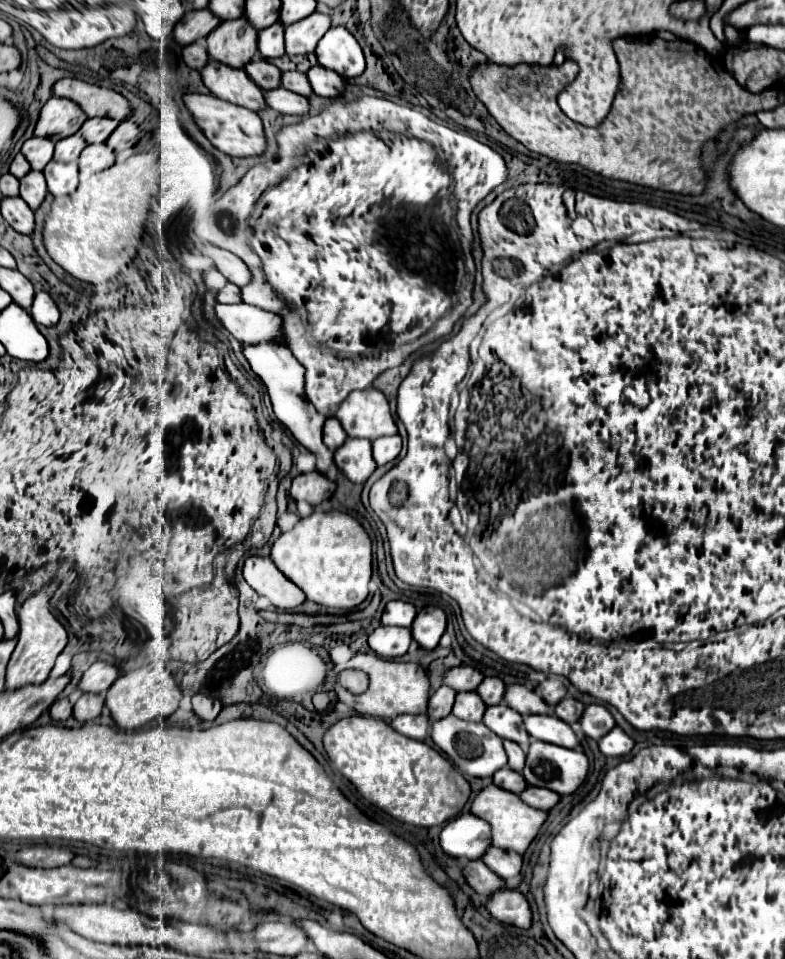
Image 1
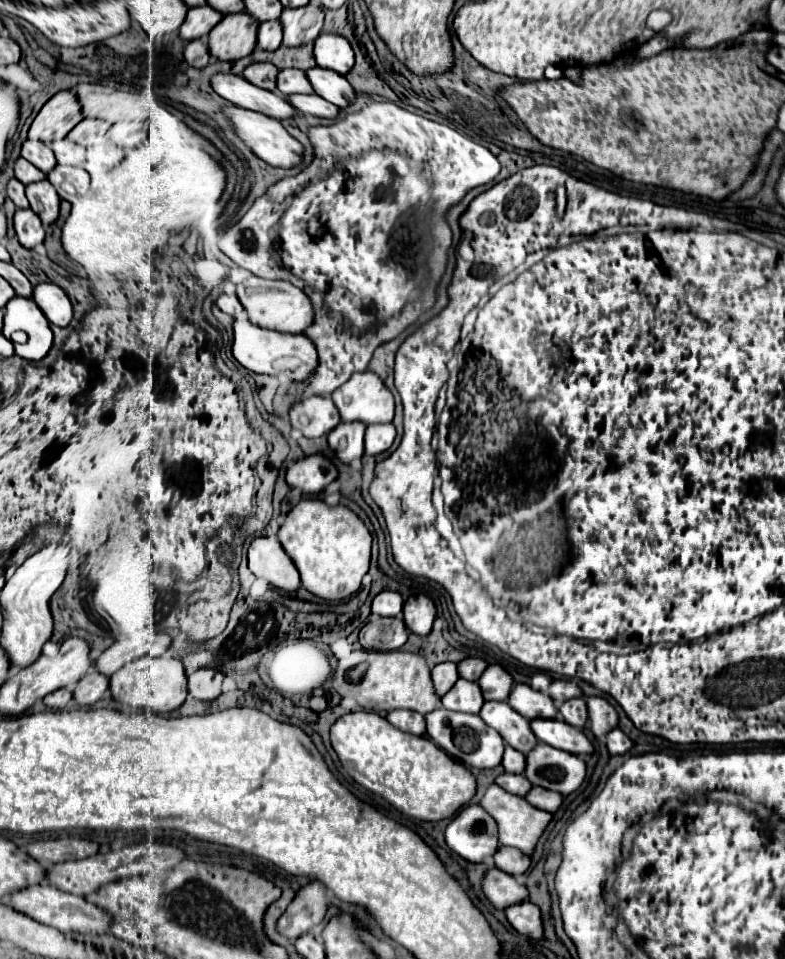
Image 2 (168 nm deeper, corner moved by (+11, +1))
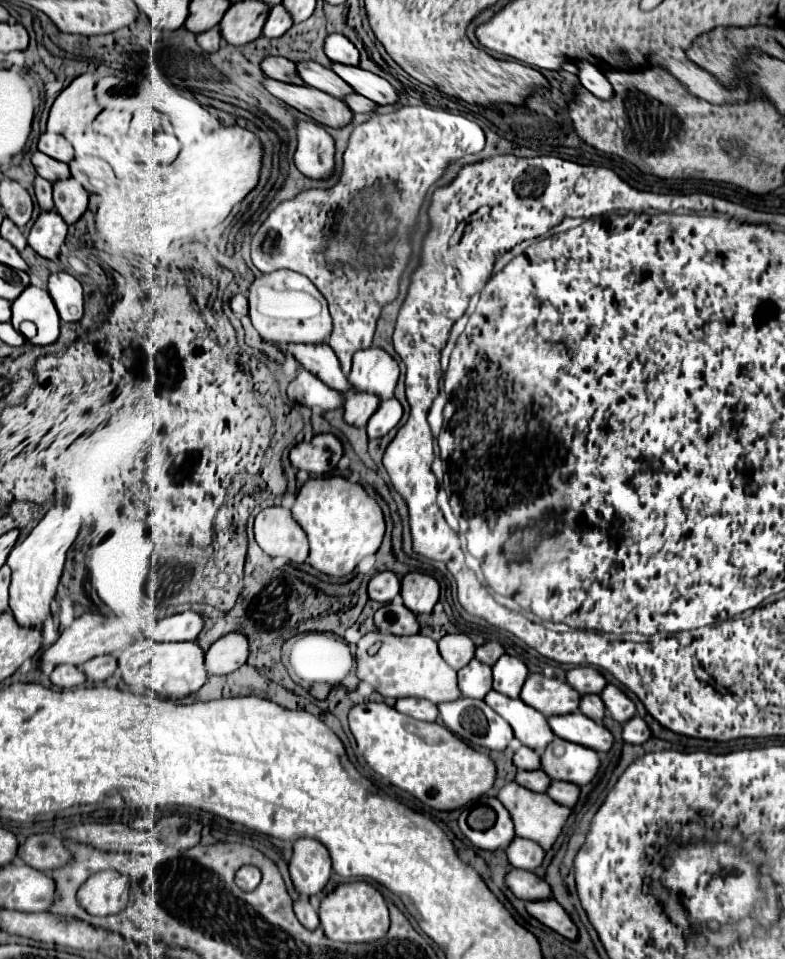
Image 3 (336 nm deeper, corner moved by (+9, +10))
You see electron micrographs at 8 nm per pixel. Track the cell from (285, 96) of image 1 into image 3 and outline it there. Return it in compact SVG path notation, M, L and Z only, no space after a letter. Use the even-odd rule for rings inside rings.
M349 95L343 99L355 113L373 113L379 105L375 101L369 101L367 97L363 95Z

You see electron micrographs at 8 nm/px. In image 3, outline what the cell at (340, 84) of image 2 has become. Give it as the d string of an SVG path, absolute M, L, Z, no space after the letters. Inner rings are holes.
M335 63L333 71L343 77L345 81L349 81L349 85L353 85L353 89L363 95L369 97L371 101L379 103L379 105L393 105L399 101L399 91L383 77L365 71L361 67L353 67L353 65L341 65Z

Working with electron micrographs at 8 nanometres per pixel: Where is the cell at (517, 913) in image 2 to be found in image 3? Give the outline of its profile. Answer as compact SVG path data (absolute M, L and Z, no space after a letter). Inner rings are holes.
M555 899L527 903L527 911L535 919L539 919L543 925L551 927L553 931L557 931L559 935L563 935L563 937L567 937L571 941L575 941L579 937L577 925L573 923L573 919L569 917L569 913Z

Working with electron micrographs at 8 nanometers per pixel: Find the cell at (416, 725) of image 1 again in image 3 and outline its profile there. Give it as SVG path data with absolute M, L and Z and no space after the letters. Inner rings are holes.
M413 697L397 699L395 709L399 713L405 713L405 715L419 719L419 721L437 721L437 717L439 717L437 705L427 701L427 699L413 699Z

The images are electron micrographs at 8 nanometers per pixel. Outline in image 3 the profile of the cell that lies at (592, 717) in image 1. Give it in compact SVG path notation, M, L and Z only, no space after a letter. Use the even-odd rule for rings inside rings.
M607 685L601 693L601 699L605 701L605 707L607 711L611 713L611 717L619 723L625 723L629 721L633 715L635 715L635 703L615 685Z

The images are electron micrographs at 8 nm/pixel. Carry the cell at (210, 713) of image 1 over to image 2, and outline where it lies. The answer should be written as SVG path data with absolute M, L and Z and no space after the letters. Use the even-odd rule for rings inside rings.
M203 668L197 670L195 674L189 676L189 696L195 700L203 700L203 702L211 702L221 694L221 682L223 682L223 674L219 674L217 670L211 668Z

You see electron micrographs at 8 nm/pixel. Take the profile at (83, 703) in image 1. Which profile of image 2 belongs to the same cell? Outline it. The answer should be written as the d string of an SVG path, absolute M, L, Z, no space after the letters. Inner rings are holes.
M93 670L77 682L73 698L75 698L77 706L85 708L85 706L93 706L95 702L99 702L105 690L107 690L107 678L103 678L99 672Z

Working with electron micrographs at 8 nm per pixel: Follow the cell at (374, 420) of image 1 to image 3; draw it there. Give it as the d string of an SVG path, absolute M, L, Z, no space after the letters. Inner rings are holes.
M371 345L353 355L349 381L355 391L369 389L369 393L377 393L381 399L391 399L397 379L399 365L385 349Z

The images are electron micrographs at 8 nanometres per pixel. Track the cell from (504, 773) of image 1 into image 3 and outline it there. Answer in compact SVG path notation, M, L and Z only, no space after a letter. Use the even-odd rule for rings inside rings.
M537 769L537 771L519 771L515 781L519 785L531 789L531 791L537 791L537 793L545 793L551 785L551 777L541 769Z

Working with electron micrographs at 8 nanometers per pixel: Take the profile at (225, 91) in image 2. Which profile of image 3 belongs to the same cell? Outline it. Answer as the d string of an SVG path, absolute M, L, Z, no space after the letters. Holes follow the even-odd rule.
M267 79L263 85L271 95L285 101L293 109L313 117L317 123L321 123L325 127L339 129L353 121L353 111L349 109L347 103L343 103L337 97L323 93L319 89L313 89L307 85L299 87L299 85L291 85L291 83L273 81L273 79Z

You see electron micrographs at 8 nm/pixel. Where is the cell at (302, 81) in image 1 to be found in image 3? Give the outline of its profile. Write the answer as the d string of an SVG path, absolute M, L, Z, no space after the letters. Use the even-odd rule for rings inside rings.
M303 61L303 63L297 63L297 71L301 75L301 79L309 85L309 87L315 87L315 89L321 89L333 97L347 97L353 91L351 85L347 85L347 81L343 81L337 73L333 73L333 69L329 67L323 67L315 61Z

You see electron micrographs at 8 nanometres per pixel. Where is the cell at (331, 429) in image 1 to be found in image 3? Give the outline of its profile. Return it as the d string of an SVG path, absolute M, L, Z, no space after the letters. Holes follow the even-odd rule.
M307 369L299 371L299 375L289 385L287 395L289 395L289 399L299 401L311 409L319 407L323 413L329 409L343 407L343 397L337 391L325 387L321 383L321 379L317 379L317 375L309 373Z

